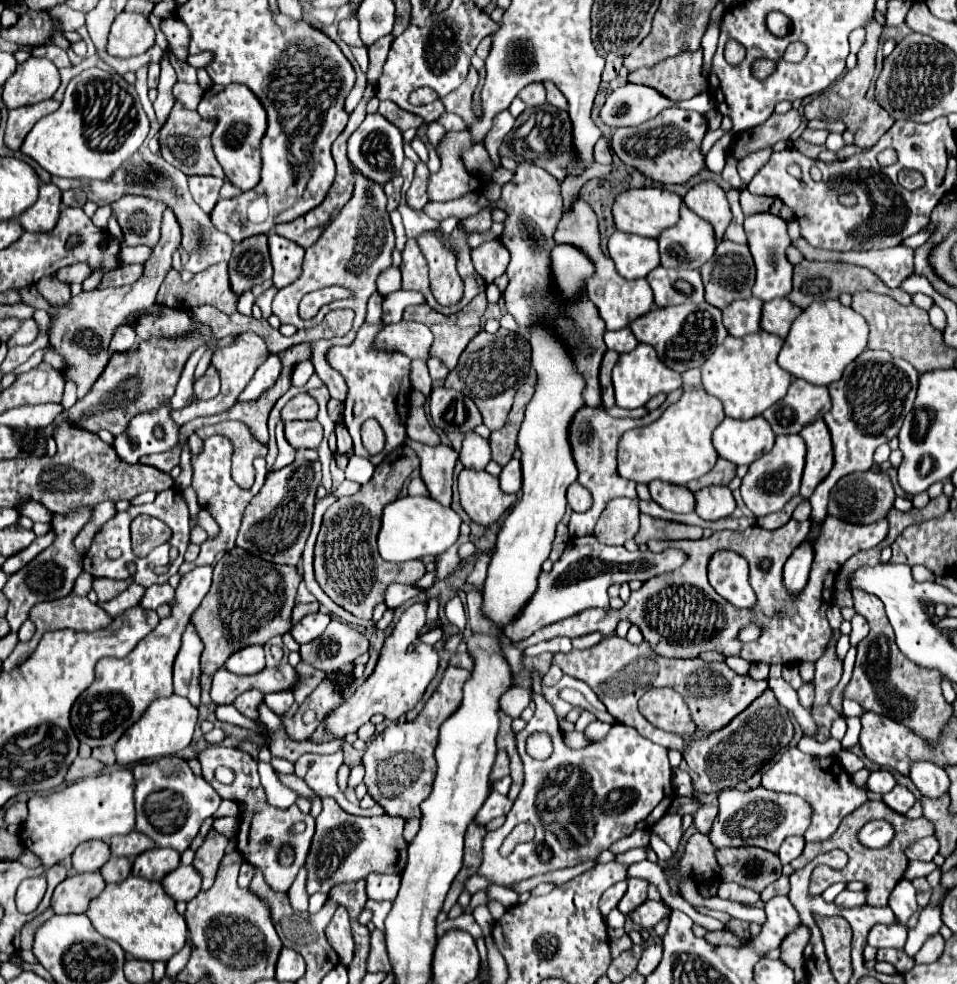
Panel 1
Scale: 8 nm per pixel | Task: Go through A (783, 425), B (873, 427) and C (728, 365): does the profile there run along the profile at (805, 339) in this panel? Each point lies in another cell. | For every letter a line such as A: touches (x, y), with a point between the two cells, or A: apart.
A: touches (809, 381)
B: touches (847, 366)
C: touches (778, 361)

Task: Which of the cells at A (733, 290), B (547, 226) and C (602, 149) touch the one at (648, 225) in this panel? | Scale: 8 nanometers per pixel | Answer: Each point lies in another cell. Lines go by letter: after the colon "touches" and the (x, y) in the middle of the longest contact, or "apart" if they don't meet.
A: apart
B: apart
C: apart

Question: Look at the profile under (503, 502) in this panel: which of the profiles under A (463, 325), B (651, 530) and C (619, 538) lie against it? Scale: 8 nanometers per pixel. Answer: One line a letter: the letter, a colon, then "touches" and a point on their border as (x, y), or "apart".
A: apart
B: apart
C: apart

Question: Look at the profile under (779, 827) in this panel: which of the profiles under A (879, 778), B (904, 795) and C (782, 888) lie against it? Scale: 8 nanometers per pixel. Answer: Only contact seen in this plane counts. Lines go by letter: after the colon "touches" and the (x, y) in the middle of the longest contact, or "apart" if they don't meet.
A: apart
B: apart
C: apart

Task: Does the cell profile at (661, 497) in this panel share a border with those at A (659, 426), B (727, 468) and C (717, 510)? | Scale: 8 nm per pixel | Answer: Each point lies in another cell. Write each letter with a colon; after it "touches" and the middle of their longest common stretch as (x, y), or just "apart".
A: touches (667, 482)
B: touches (690, 489)
C: touches (695, 502)

